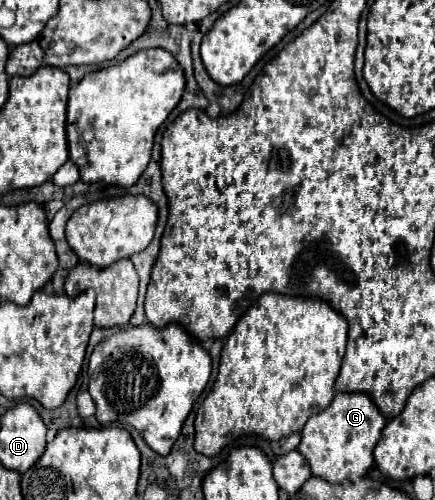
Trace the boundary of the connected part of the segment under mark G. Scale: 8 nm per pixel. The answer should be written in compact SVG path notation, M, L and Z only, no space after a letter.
M339 392L327 408L305 422L297 450L307 458L315 476L329 482L349 482L365 476L373 466L373 448L377 446L385 424L387 418L381 416L369 396L363 392Z

